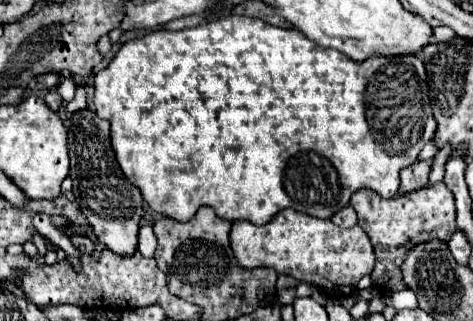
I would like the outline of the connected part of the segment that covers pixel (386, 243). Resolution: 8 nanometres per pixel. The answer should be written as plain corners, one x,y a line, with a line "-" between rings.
443,181
425,185
405,195
395,195
391,199
383,199
373,189
363,187
351,195
351,205
357,211
359,225
369,235
377,255
375,269
371,273
373,285
383,291
405,289
399,269
409,247
417,245
417,241
429,241
429,237
439,237
443,241
449,241
449,237
455,233
453,193
443,185

